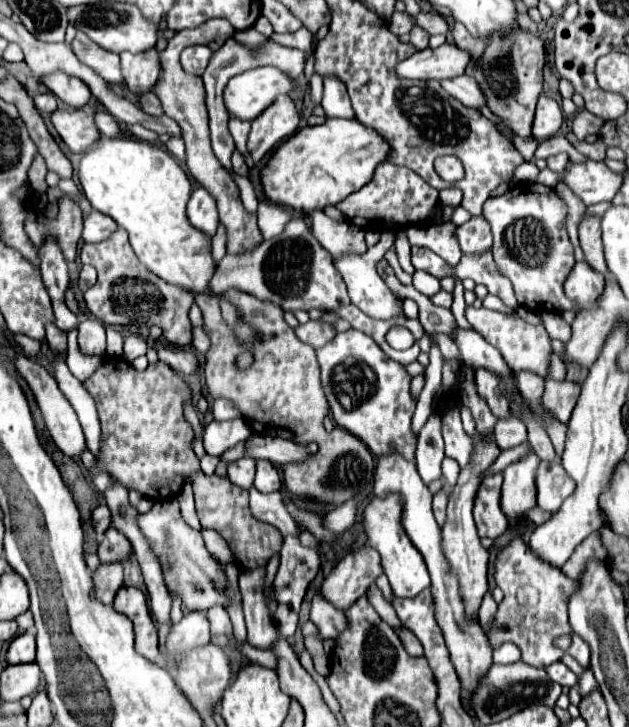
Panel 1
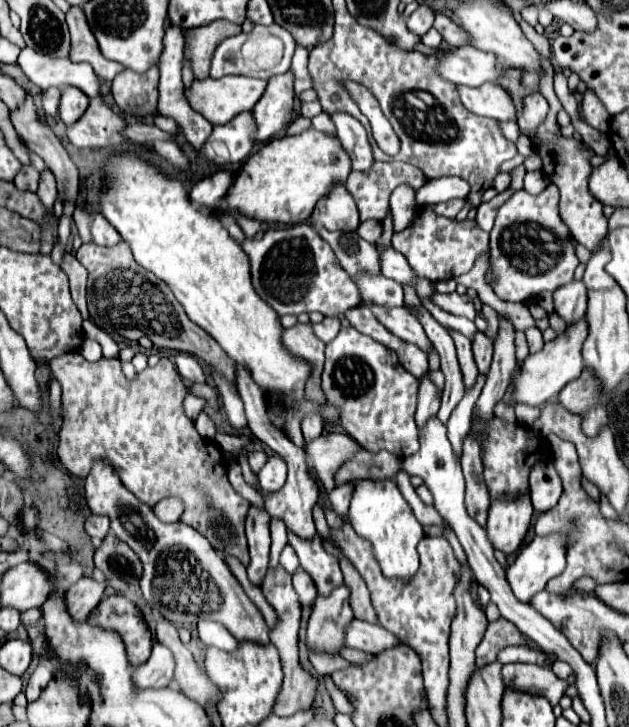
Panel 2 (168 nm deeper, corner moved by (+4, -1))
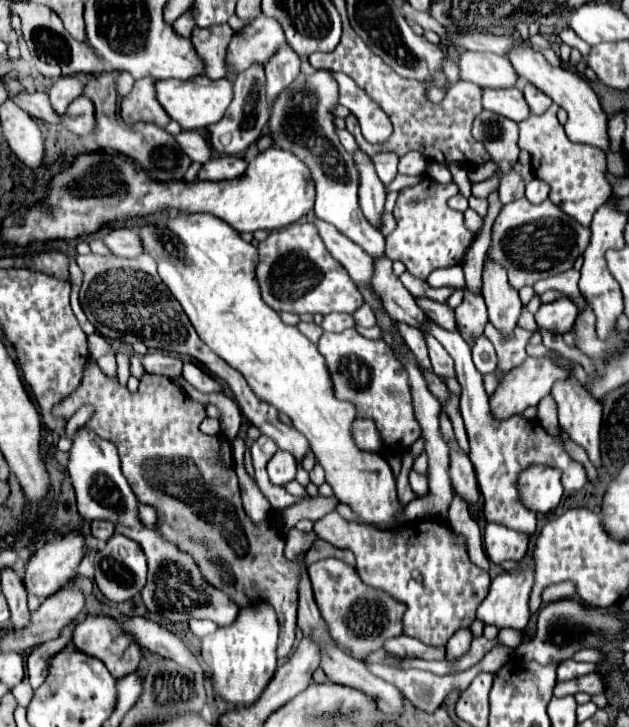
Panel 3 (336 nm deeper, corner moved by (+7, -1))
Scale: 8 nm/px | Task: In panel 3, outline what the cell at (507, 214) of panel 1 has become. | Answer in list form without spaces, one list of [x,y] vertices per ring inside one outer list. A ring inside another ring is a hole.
[[[520,198],[502,206],[492,228],[492,246],[488,248],[488,256],[500,262],[508,270],[508,280],[514,288],[522,288],[526,284],[534,284],[556,272],[564,272],[572,268],[576,258],[586,250],[588,242],[590,242],[590,228],[570,220],[550,200],[544,200],[542,204],[530,204],[526,198]],[[538,220],[550,220],[550,226],[524,226],[524,224],[536,224]],[[556,248],[560,252],[556,252]],[[552,254],[554,256],[560,254],[560,256],[554,258]],[[544,258],[546,260],[552,258],[552,266],[548,270],[538,270],[536,262]]]

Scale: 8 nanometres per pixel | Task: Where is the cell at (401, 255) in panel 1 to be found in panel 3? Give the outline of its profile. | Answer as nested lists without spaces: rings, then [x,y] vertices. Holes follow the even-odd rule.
[[[408,152],[400,158],[398,172],[408,176],[422,176],[426,172],[426,166],[428,166],[428,160],[420,152]]]

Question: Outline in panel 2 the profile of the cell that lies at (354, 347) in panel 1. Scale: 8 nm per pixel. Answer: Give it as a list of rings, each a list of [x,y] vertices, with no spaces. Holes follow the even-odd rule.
[[[341,328],[337,338],[325,348],[325,370],[323,370],[323,392],[331,406],[339,408],[339,424],[341,428],[361,444],[361,448],[369,452],[387,450],[397,458],[407,458],[419,450],[419,430],[415,426],[415,406],[419,380],[411,376],[399,360],[395,360],[395,352],[375,342],[371,336],[355,332],[355,328]]]

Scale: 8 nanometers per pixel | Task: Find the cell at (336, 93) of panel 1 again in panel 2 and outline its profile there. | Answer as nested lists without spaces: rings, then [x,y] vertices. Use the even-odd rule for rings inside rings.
[[[335,112],[331,114],[331,120],[337,128],[337,136],[341,144],[347,148],[351,156],[353,170],[367,170],[373,164],[373,154],[371,146],[367,142],[367,132],[365,128],[347,112]]]

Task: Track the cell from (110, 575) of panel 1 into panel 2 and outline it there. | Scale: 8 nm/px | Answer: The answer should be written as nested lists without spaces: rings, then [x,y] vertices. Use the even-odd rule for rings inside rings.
[[[79,578],[73,586],[67,588],[67,606],[75,620],[87,620],[87,616],[97,608],[107,584],[97,582],[95,578]]]

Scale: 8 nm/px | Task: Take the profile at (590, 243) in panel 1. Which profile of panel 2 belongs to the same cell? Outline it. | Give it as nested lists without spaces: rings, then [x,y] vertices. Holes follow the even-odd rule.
[[[541,56],[541,82],[539,82],[539,92],[547,98],[549,106],[551,106],[551,120],[547,120],[547,124],[543,124],[543,128],[539,128],[539,136],[535,136],[533,144],[535,144],[535,150],[537,154],[543,158],[543,170],[545,174],[549,174],[551,182],[559,188],[561,192],[561,202],[559,202],[559,214],[561,214],[561,220],[569,226],[569,232],[573,236],[575,242],[583,244],[587,250],[595,252],[599,248],[599,244],[607,238],[607,218],[603,216],[603,204],[599,204],[599,200],[595,200],[591,194],[589,194],[589,188],[587,188],[587,176],[591,174],[591,164],[589,164],[589,158],[593,156],[591,150],[583,150],[581,148],[581,142],[577,142],[575,138],[563,138],[561,132],[559,132],[559,126],[557,126],[557,110],[561,108],[561,102],[559,98],[555,96],[553,92],[553,66],[551,62]]]

